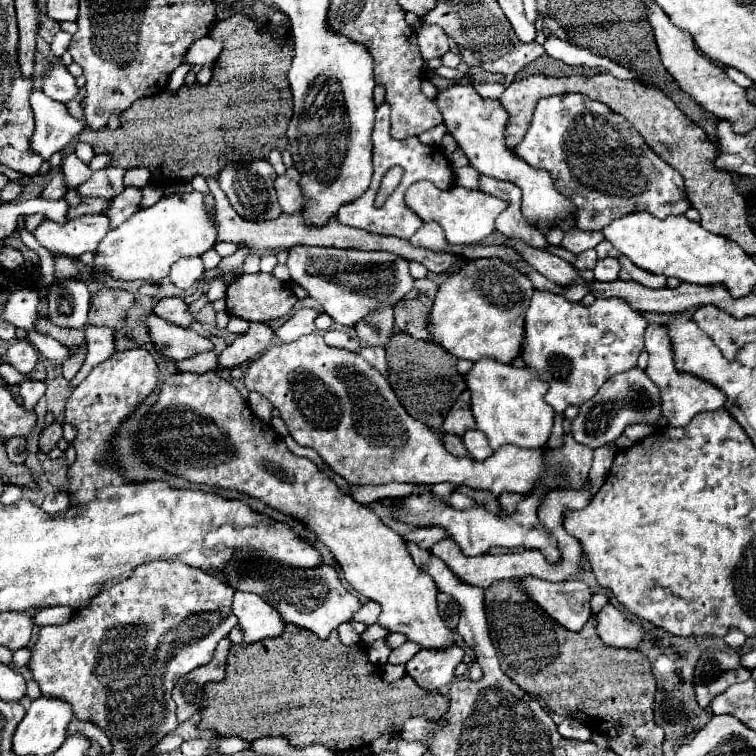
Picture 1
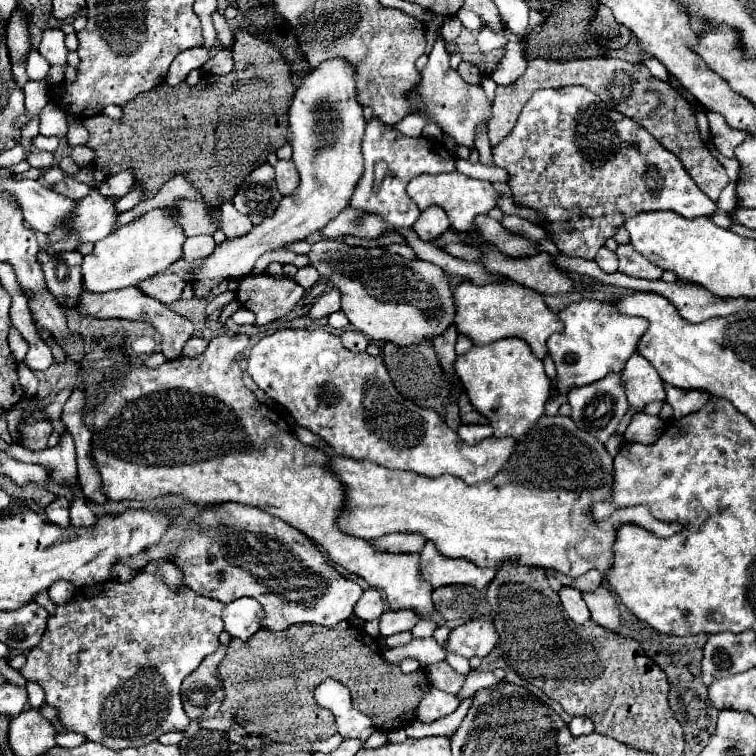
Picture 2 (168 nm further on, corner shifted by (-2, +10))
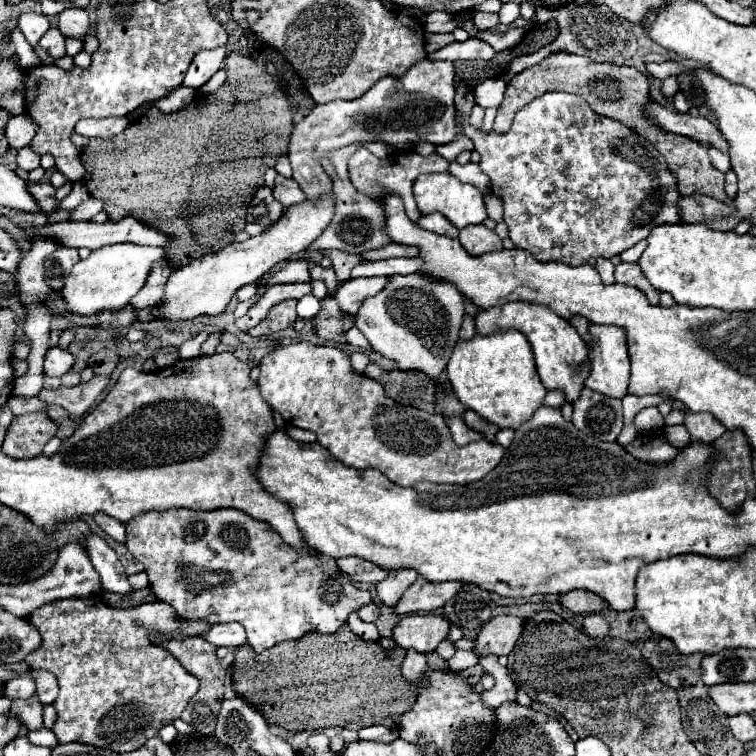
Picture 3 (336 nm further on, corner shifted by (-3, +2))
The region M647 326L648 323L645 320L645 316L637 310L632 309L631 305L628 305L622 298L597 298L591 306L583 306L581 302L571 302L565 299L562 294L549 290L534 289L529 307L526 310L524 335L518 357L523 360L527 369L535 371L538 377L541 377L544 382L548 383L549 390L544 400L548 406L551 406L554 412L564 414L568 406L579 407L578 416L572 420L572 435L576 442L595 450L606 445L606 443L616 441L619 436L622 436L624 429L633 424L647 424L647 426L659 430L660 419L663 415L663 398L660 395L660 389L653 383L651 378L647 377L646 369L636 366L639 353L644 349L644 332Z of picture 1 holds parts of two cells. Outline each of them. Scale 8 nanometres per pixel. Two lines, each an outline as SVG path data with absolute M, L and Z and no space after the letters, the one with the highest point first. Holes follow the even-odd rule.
M534 289L529 307L526 310L524 335L518 357L523 360L527 369L535 371L538 377L541 377L544 382L548 383L549 390L544 399L547 405L551 406L551 409L557 414L564 414L568 406L581 407L583 403L590 401L591 398L595 397L595 394L598 394L598 391L602 389L603 384L605 384L609 378L615 377L619 373L626 372L626 370L629 370L637 364L639 353L644 349L644 332L647 326L648 323L647 320L645 320L645 316L637 310L632 309L631 305L628 305L622 298L597 298L591 306L583 306L581 302L571 302L565 299L562 294L549 290Z
M635 365L609 378L595 397L579 407L578 416L572 420L572 435L576 442L595 450L616 441L624 429L633 424L647 424L659 430L662 415L663 398L660 389L647 377L646 369Z

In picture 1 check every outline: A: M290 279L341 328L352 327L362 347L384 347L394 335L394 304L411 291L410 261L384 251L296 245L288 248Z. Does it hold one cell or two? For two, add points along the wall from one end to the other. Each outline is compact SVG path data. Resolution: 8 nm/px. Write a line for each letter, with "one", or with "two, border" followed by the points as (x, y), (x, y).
A: two, border (393, 306), (383, 306), (374, 310), (352, 327)

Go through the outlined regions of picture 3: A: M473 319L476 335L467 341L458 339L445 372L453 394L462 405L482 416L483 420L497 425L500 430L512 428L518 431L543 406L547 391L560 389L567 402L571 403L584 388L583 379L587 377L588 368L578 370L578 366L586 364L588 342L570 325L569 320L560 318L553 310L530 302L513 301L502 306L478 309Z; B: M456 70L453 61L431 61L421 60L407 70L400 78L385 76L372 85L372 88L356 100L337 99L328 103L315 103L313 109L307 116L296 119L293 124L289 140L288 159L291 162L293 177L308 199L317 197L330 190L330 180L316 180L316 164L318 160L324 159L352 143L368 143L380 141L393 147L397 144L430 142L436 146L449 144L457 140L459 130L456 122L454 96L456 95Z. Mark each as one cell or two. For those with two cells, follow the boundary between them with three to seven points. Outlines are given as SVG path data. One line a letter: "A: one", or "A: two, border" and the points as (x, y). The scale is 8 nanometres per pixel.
A: two, border (476, 335), (489, 335), (507, 329), (519, 331), (530, 345), (539, 379), (547, 390)
B: one

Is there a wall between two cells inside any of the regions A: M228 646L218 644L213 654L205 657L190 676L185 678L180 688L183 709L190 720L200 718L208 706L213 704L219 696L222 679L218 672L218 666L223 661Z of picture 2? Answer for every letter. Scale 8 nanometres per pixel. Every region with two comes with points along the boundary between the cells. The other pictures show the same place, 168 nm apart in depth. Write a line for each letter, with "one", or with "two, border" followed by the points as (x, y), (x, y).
A: one

